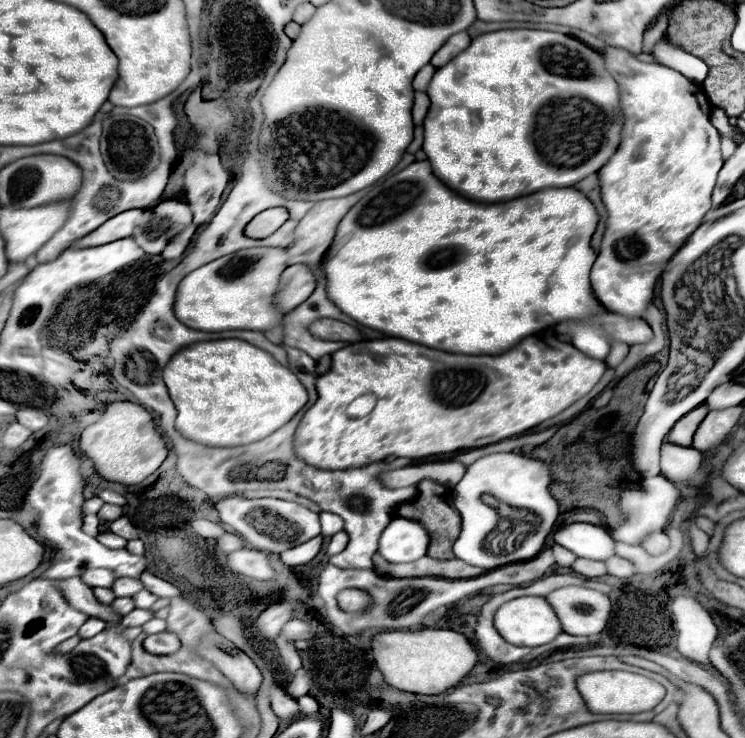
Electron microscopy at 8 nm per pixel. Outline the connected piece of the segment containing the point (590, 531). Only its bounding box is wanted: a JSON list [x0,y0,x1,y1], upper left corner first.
[553,524,615,560]

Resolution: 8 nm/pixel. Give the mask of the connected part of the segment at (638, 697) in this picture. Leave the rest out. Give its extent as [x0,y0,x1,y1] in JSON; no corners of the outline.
[577,670,665,714]

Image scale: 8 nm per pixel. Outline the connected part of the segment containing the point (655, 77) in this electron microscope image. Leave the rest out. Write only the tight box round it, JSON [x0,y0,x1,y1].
[591,46,723,318]

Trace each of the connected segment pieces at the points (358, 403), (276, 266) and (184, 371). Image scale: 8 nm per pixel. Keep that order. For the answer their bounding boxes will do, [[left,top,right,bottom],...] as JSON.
[[293,330,607,470],[175,248,287,332],[163,338,307,446]]

